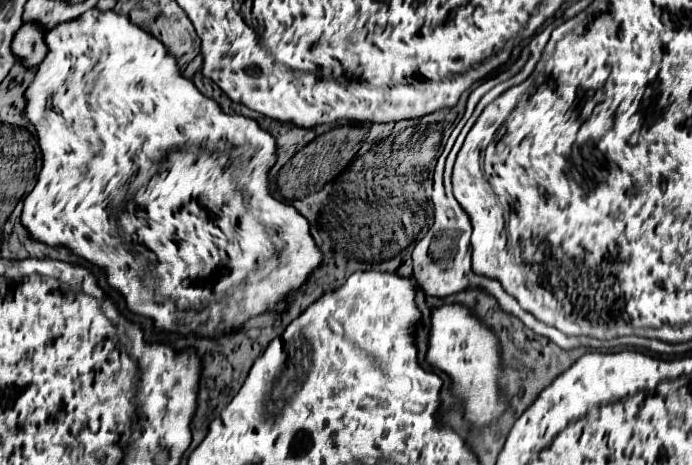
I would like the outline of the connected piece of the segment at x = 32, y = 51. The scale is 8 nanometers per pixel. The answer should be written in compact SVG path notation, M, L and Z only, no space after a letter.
M24 22L14 34L14 42L12 42L14 56L22 58L26 66L38 66L48 52L44 36L46 36L46 28L40 22Z

